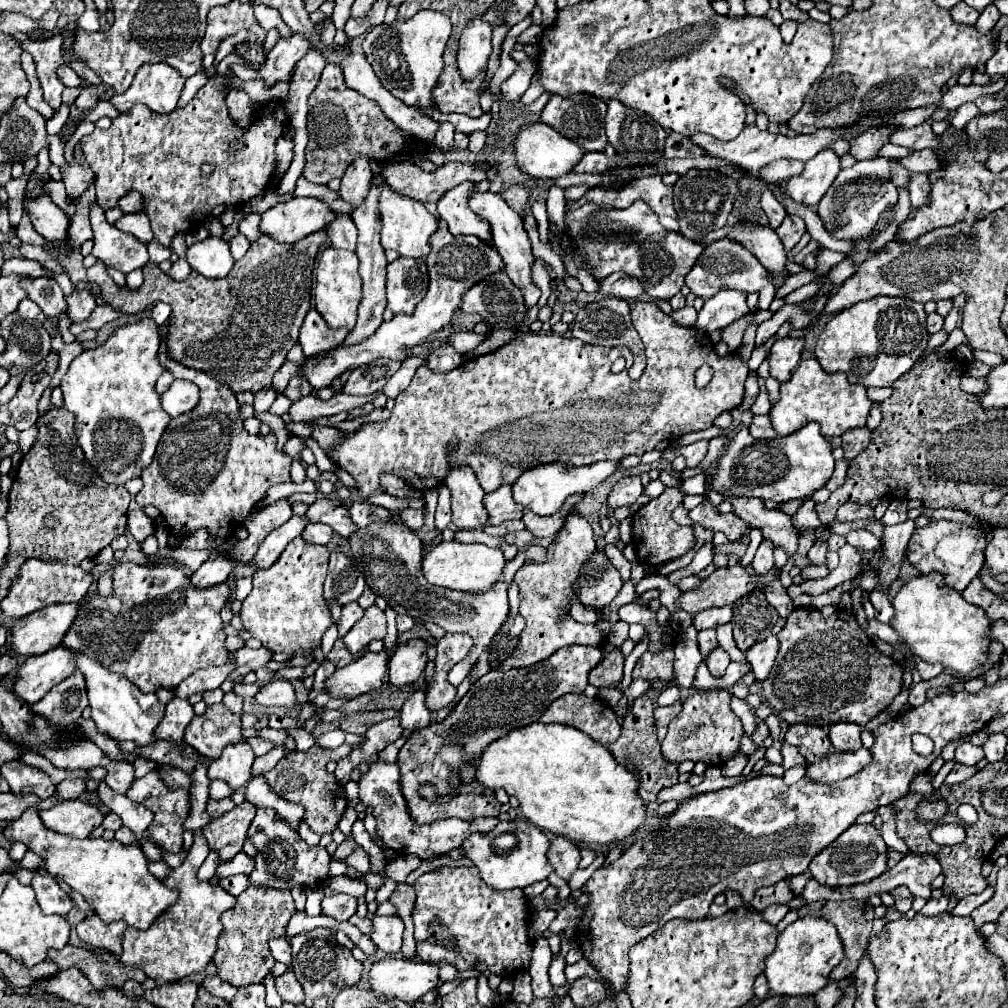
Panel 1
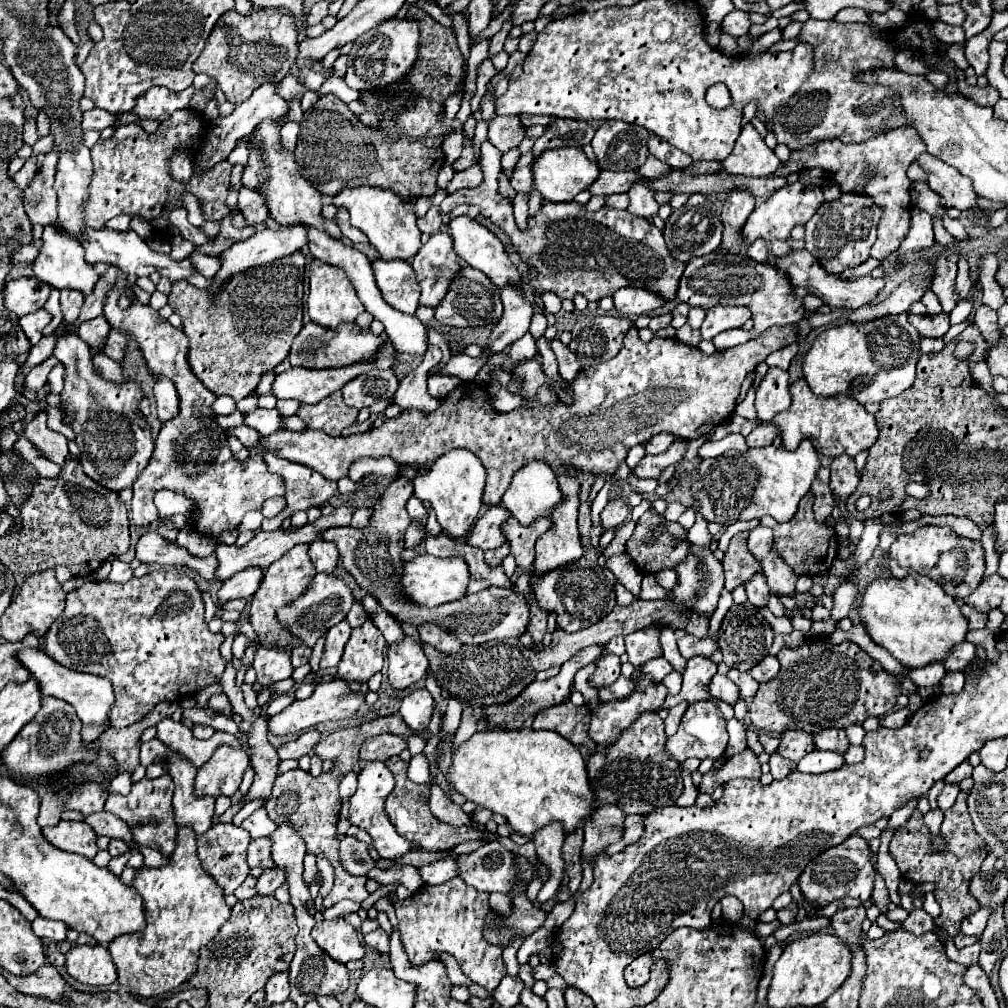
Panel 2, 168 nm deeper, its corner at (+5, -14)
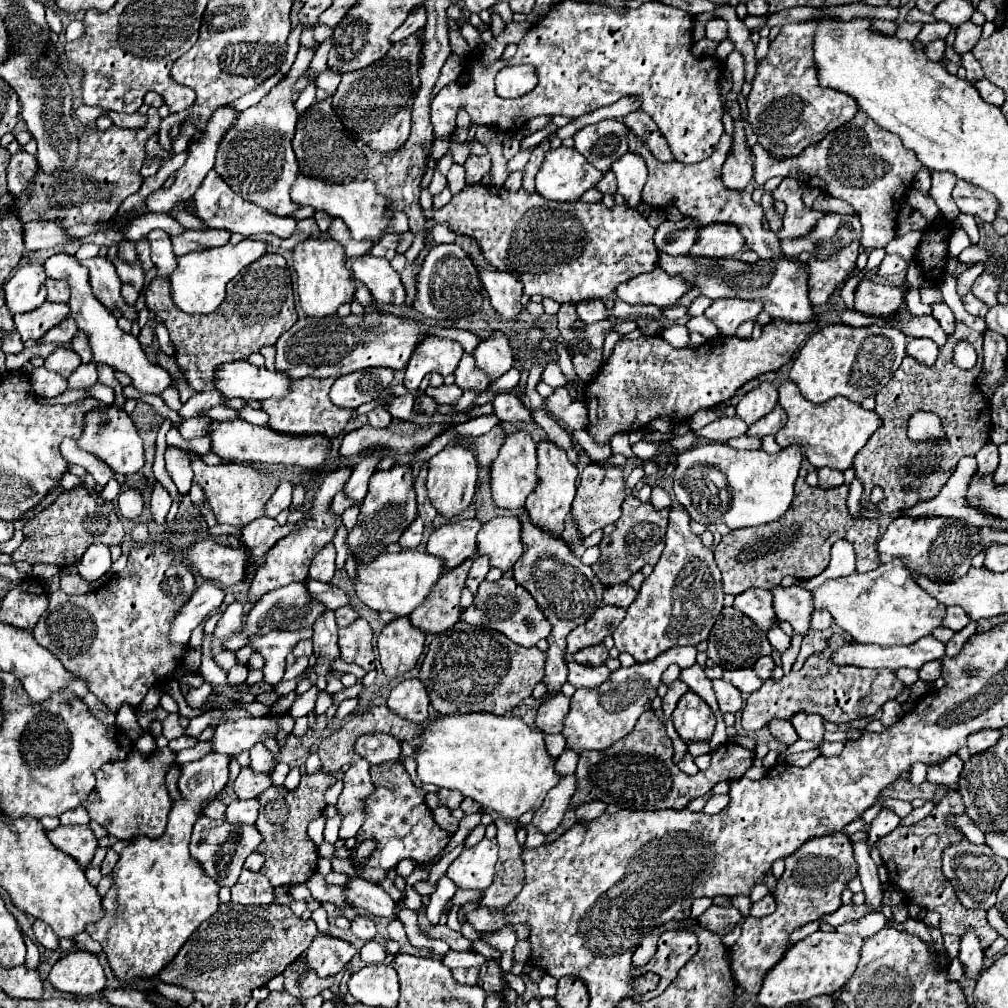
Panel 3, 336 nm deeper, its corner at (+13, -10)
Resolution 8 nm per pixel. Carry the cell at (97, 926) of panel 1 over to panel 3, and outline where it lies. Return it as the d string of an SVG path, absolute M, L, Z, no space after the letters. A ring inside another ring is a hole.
M68 952L52 966L48 980L54 988L78 996L100 992L106 986L104 968L92 952Z

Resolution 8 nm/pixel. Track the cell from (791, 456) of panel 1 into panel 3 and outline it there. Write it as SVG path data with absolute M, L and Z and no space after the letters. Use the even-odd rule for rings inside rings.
M704 444L684 450L676 458L674 478L674 494L676 500L686 508L692 520L700 524L726 524L728 528L746 528L746 526L760 526L770 524L790 508L794 482L798 478L798 470L802 464L802 450L800 446L782 448L778 454L766 454L764 450L734 450L728 444Z

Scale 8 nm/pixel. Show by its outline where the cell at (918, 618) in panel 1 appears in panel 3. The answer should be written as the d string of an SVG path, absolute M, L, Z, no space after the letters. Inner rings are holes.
M894 560L888 564L880 564L876 570L870 570L866 574L854 572L844 578L826 580L822 586L814 590L814 606L826 608L836 624L848 632L856 642L860 644L878 644L878 646L908 646L916 642L918 638L930 636L938 626L942 626L942 618L946 616L946 606L942 606L938 600L934 600L930 594L926 594L914 576L908 572L904 562Z

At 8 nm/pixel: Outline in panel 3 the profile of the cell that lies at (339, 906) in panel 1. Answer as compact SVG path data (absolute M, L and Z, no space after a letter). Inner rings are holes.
M318 932L318 938L314 938L310 948L306 950L306 960L310 968L316 970L320 978L324 978L344 970L344 966L352 960L354 954L356 954L354 944L342 938Z

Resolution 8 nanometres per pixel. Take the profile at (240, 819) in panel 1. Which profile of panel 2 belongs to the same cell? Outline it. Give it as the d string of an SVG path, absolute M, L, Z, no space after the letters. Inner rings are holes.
M214 824L208 832L198 836L198 858L204 870L224 890L224 894L232 894L250 874L250 868L246 864L246 850L250 842L252 842L250 834L236 824Z

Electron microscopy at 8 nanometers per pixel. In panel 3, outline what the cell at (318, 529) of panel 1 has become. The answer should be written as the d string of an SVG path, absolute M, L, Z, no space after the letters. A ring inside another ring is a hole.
M326 544L316 556L314 556L314 562L310 564L310 578L312 580L320 580L320 582L330 582L332 576L334 576L334 570L336 570L336 564L334 564L334 558L336 558L336 550L332 544Z

